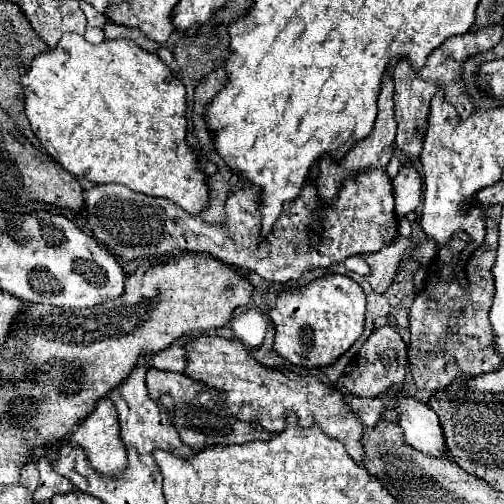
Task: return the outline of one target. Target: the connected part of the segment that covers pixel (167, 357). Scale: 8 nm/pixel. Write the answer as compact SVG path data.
M171 344L163 352L145 356L147 364L159 370L171 370L171 372L183 372L185 368L185 350L179 344Z

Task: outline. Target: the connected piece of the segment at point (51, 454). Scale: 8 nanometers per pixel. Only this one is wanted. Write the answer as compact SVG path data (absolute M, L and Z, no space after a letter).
M57 449L49 450L41 456L36 463L37 469L39 471L40 480L33 498L37 502L43 502L43 500L51 500L55 494L67 494L67 492L73 492L73 484L71 480L63 478L63 476L56 473L53 468L51 468L50 458L57 458Z

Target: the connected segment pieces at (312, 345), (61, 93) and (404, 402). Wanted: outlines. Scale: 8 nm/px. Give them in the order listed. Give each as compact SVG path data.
M323 276L305 288L281 290L269 318L275 324L275 352L295 366L321 368L333 364L361 336L365 322L365 294L349 276Z
M67 32L57 48L33 60L31 70L23 76L23 88L31 130L69 174L95 184L123 184L147 196L167 198L191 214L199 214L209 206L209 176L199 168L197 154L185 140L185 86L157 54L145 52L125 38L93 46L83 36Z
M397 396L397 414L399 426L403 428L403 440L415 450L427 452L431 456L447 454L443 428L437 414L423 402L417 402L411 396Z

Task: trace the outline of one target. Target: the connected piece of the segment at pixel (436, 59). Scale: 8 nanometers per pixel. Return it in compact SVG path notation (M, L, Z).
M493 24L493 26L485 26L481 30L469 30L467 34L461 36L453 36L447 38L445 44L441 48L437 48L429 58L425 68L421 70L413 70L407 58L401 58L399 64L393 70L393 80L395 80L395 120L397 120L397 138L395 144L399 150L403 150L403 154L409 160L417 160L421 154L421 142L423 142L423 134L427 128L427 110L429 110L429 102L433 98L433 94L437 90L445 90L447 102L451 102L461 118L467 118L473 110L473 102L471 96L465 88L465 82L461 78L461 66L465 64L467 58L487 52L491 48L495 48L501 42L503 36L503 26L501 24Z

